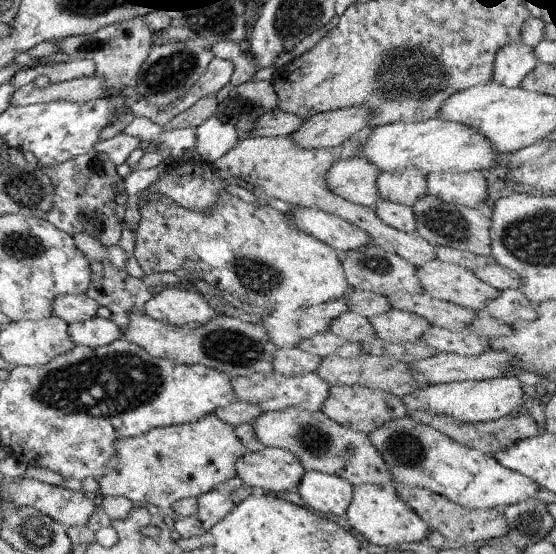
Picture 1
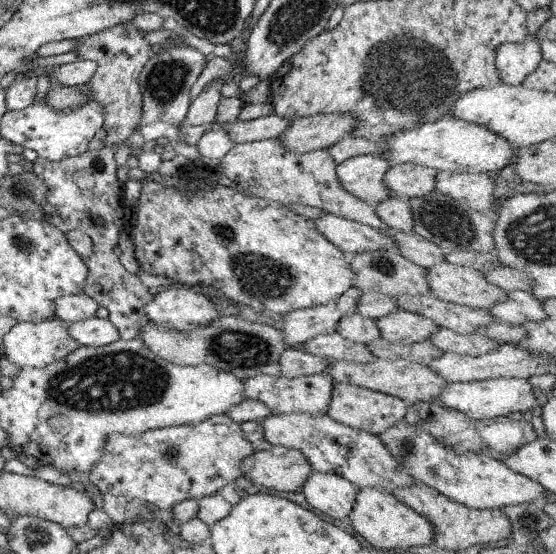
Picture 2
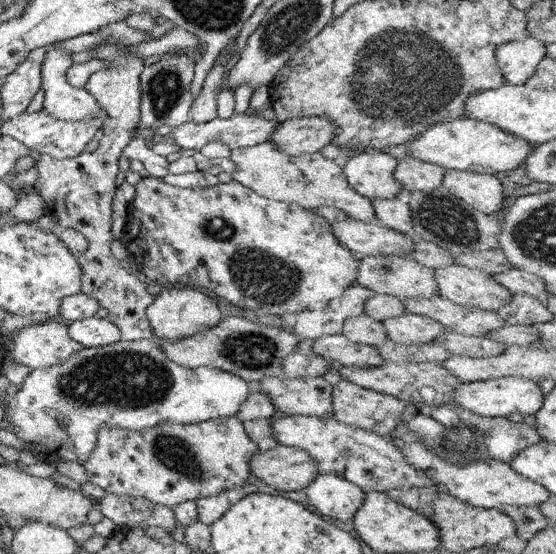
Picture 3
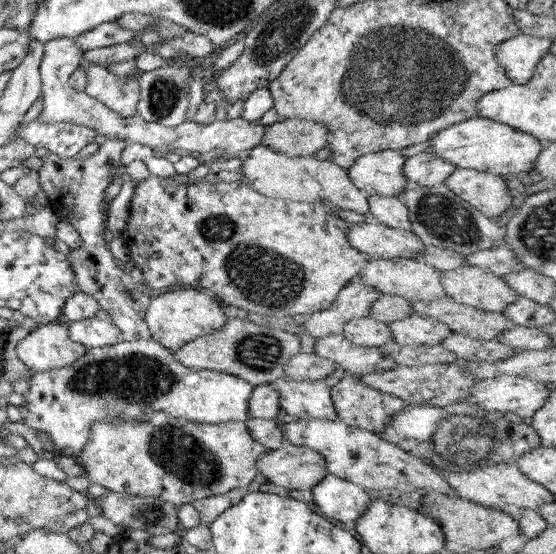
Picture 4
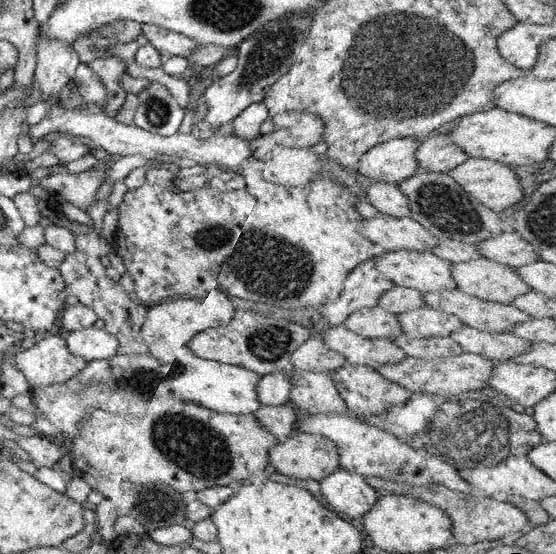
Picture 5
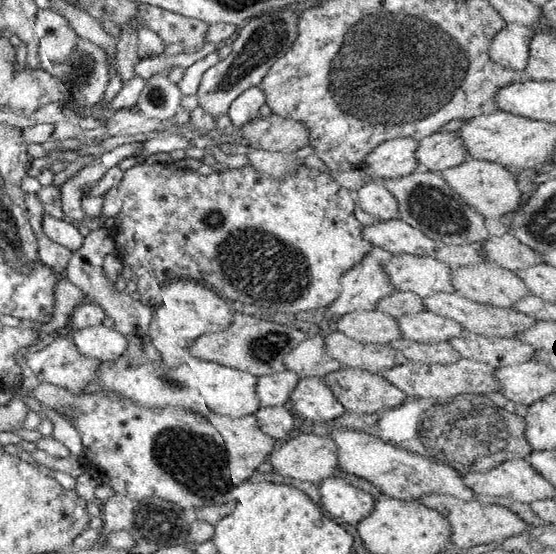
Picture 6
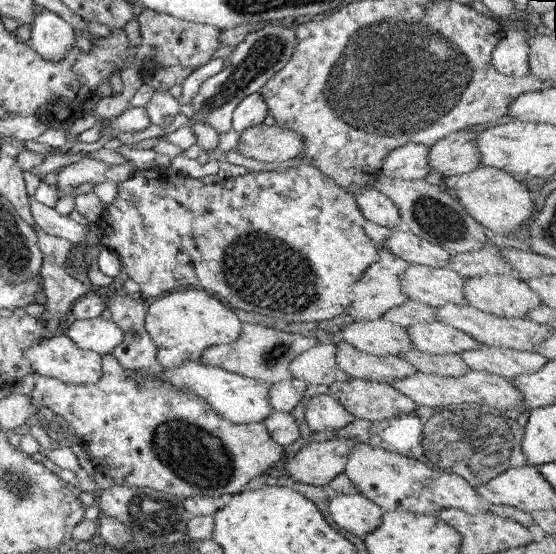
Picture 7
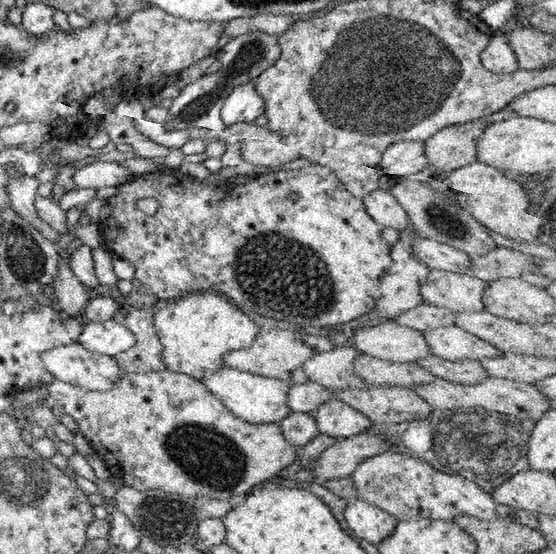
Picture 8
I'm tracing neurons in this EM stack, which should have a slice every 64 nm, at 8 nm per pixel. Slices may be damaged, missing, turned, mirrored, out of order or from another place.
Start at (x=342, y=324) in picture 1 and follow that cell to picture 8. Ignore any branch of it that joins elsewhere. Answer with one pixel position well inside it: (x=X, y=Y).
(x=392, y=342)

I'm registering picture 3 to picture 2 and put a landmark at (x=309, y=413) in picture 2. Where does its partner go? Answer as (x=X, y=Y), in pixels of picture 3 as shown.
(x=309, y=413)

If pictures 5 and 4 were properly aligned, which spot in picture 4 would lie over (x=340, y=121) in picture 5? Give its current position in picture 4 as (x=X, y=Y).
(x=336, y=131)

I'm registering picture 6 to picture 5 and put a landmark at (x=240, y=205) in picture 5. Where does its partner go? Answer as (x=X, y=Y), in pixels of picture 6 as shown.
(x=240, y=187)

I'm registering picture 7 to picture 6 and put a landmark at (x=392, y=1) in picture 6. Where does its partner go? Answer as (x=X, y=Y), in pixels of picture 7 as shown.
(x=396, y=9)

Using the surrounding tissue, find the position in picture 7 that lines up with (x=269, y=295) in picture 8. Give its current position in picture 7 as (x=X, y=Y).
(x=259, y=292)

